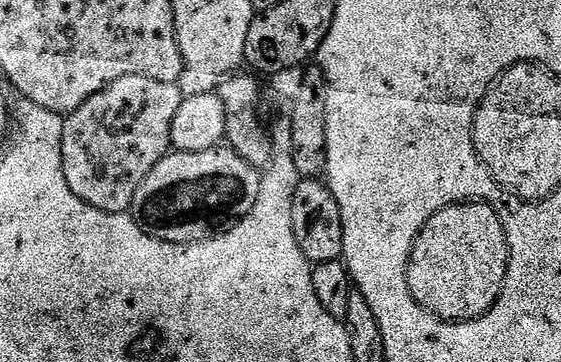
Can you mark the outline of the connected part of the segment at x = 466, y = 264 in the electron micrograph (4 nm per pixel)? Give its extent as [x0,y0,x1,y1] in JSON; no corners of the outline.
[407,201,503,319]

